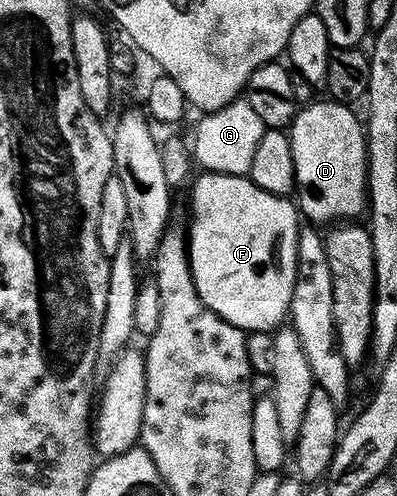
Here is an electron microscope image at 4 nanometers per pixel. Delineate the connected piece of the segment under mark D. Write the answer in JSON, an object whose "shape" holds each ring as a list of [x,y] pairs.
{"shape":[[[313,100],[301,105],[287,131],[296,173],[294,198],[299,213],[312,224],[332,224],[337,220],[355,219],[355,214],[365,209],[368,192],[365,127],[361,119],[360,122],[356,119],[352,111],[355,109],[351,105],[323,101]]]}

